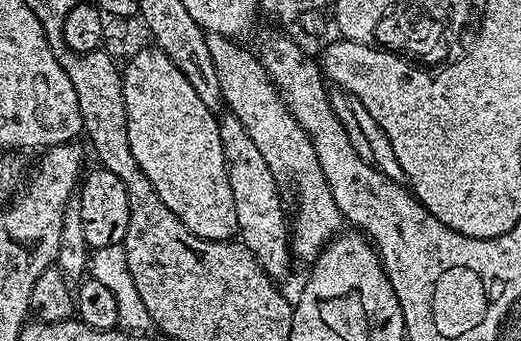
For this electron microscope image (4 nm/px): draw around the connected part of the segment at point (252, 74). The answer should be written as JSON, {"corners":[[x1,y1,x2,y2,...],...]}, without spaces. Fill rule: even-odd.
{"corners":[[211,33,206,34,206,49,210,49,210,57,214,61,214,69,218,73,218,85,220,86,220,98,223,104,230,110,230,113,238,117,238,121,242,121,242,125,246,125,246,130,250,133,250,138,254,141,254,146,262,152,262,158,266,160,266,165,270,165,270,169,275,173,277,180,285,181,284,179,289,179,292,182,292,187,296,190,296,215,294,211,294,218,291,220,290,227,290,242,292,244,292,251,297,260,300,259,305,265,311,265,315,263,316,258,320,255,321,251,324,250,326,244,328,244,331,239,341,230,340,223,342,224,342,216,338,205,334,205,334,197,330,197,330,185,326,181,325,175,322,174,322,165,318,165,318,153,314,153,314,145,310,141,310,137,306,134,303,129,298,125,296,118,290,114,288,107,284,104,284,98,281,97,280,92,275,83,273,83,272,78,268,75,268,70,264,67,263,62,259,58,256,59,252,55,247,55,242,48,239,47,239,42,233,41,227,35,213,35]]}

